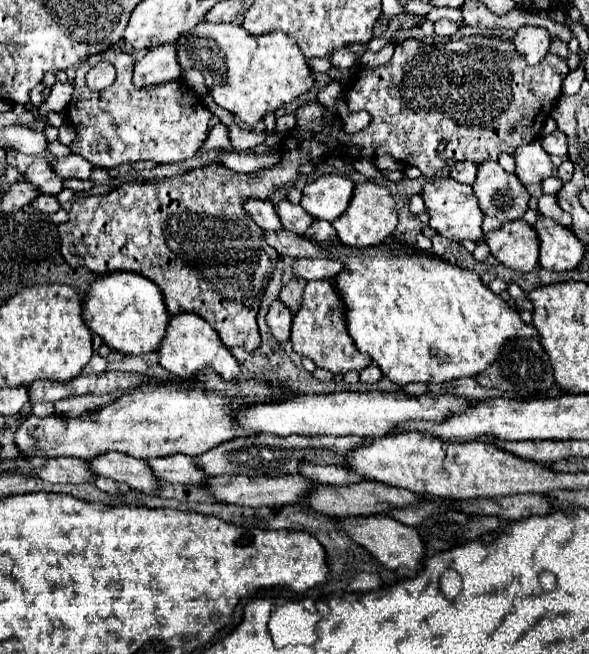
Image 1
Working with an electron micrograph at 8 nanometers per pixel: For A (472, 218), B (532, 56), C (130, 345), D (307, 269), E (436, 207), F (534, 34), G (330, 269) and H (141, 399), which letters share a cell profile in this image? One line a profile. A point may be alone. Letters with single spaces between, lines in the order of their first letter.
A E
B F
C
D G
H

